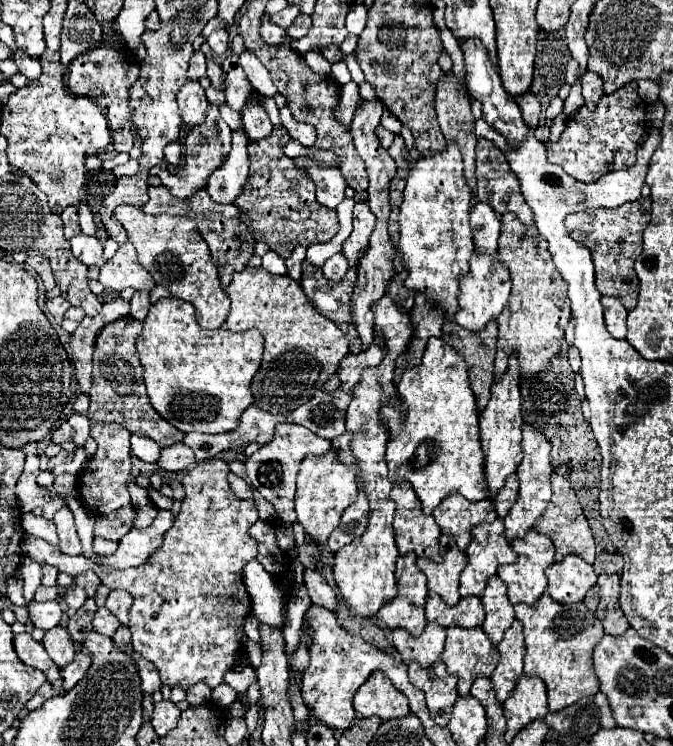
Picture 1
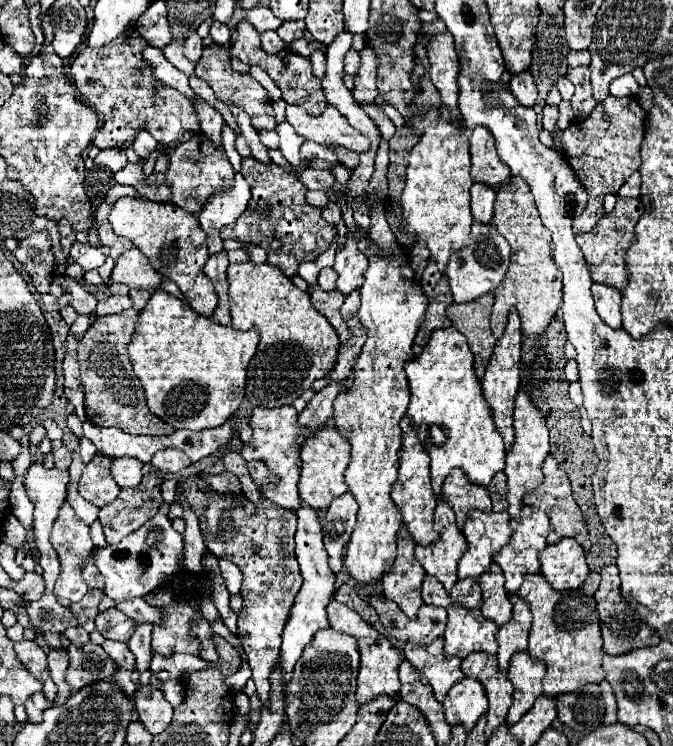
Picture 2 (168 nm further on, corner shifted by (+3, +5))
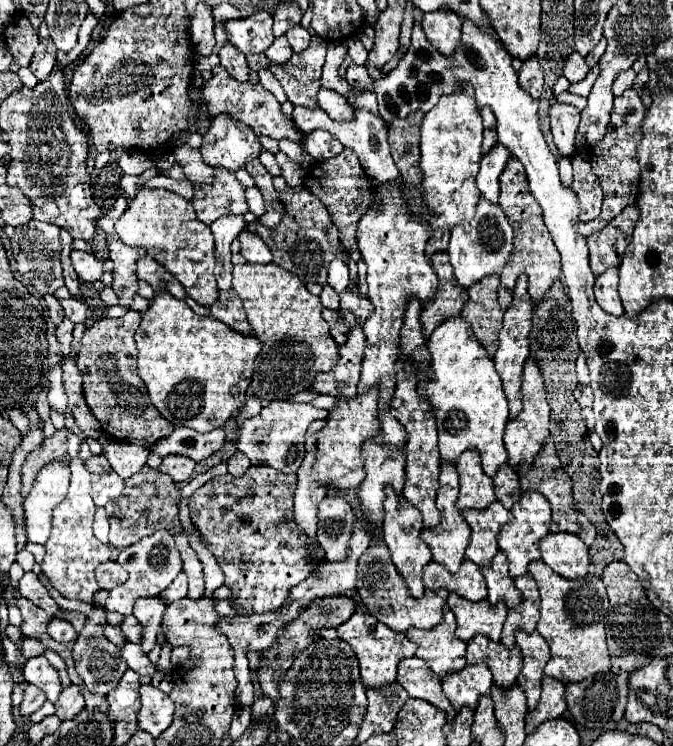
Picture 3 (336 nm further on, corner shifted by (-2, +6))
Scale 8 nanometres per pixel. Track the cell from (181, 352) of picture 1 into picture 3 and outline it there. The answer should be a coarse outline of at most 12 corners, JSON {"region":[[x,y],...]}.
{"region":[[159,292],[139,376],[173,426],[243,406],[263,346]]}

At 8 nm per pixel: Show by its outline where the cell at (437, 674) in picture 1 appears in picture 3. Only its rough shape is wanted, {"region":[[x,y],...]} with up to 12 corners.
{"region":[[447,604],[435,628],[409,628],[439,678],[467,664],[465,642],[455,636]]}

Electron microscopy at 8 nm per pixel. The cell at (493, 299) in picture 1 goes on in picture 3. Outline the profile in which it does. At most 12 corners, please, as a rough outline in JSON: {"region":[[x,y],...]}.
{"region":[[481,198],[471,230],[451,230],[449,262],[463,288],[499,274],[513,230]]}

